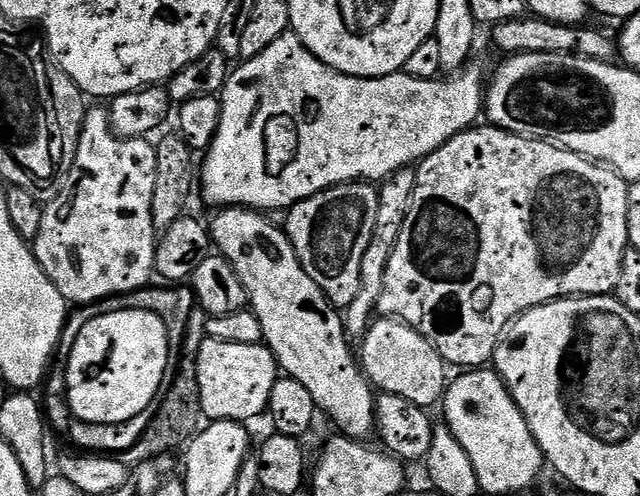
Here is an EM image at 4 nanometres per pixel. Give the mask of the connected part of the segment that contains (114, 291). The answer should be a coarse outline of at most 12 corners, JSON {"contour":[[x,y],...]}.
{"contour":[[86,112],[31,245],[83,306],[154,280],[157,150]]}

